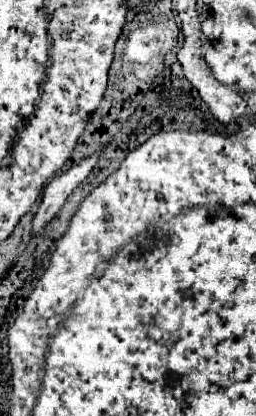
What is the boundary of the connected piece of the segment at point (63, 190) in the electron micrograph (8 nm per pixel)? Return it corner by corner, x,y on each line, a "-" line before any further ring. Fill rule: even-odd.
98,155
86,157
82,163
74,163
68,171
64,171
58,177
54,177
46,185
42,203
38,207
38,213
34,215
34,221
32,221
32,235
42,233
44,225
48,225
56,217
56,213
66,203
66,199
70,197
70,193
88,177
88,173
92,171
92,167
96,165
96,161
98,161

